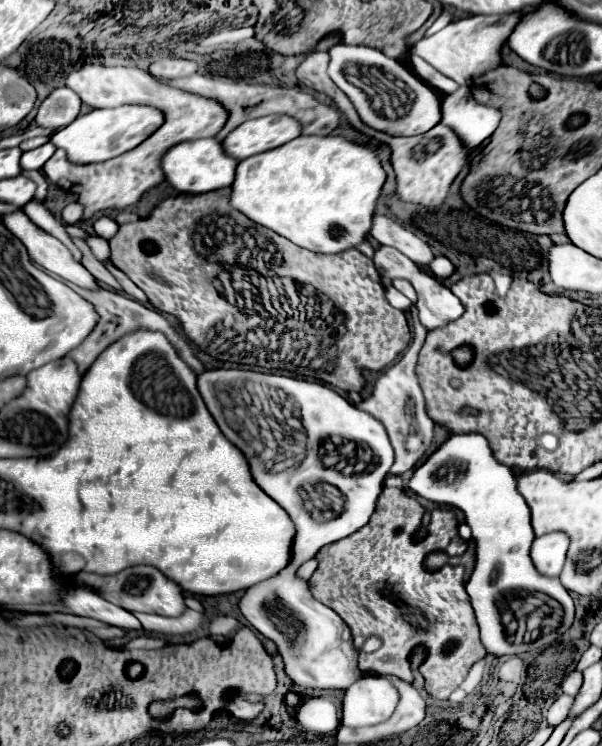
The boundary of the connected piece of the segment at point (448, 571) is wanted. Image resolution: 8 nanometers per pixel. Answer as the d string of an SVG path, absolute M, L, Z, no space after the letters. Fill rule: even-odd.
M384 488L368 524L364 524L358 532L328 544L316 554L320 564L310 578L310 590L316 600L334 608L334 612L338 612L342 620L350 624L354 644L360 652L358 654L360 670L372 674L390 672L402 676L404 680L410 680L412 650L416 646L424 646L426 658L418 666L418 672L424 676L426 692L436 700L446 700L462 684L470 668L486 656L486 650L478 638L478 624L474 622L470 600L466 598L464 566L462 564L452 566L450 562L434 570L426 566L426 558L432 552L444 552L450 558L462 556L466 552L466 542L458 536L458 518L450 508L436 508L432 510L432 520L426 524L426 536L418 538L416 536L418 530L424 528L422 516L424 516L424 508L418 504L414 496L408 496L404 490L398 488ZM370 636L378 636L382 640L382 646L376 652L366 654L362 652L362 644Z

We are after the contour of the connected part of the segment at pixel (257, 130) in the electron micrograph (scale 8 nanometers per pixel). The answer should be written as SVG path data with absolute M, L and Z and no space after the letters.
M262 116L252 122L244 122L238 130L230 132L222 142L226 154L236 160L250 158L254 154L274 150L302 134L302 124L290 116Z

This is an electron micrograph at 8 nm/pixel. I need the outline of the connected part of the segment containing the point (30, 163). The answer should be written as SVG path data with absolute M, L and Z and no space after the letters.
M52 142L36 148L36 150L30 150L30 152L24 152L22 154L22 160L20 160L20 166L24 170L42 170L42 166L52 158L52 154L56 152L56 146Z

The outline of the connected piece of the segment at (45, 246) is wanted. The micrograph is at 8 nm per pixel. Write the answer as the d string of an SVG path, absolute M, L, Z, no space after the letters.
M16 210L16 212L4 214L4 216L2 216L2 224L4 224L18 240L24 242L24 246L28 248L28 254L30 254L32 262L36 262L36 264L42 266L44 270L54 272L54 274L58 274L60 278L64 278L64 280L68 280L68 282L74 282L74 284L78 284L78 286L82 286L82 288L90 288L90 290L96 290L96 288L98 288L94 276L82 266L82 262L74 260L72 252L70 252L58 238L54 238L54 236L50 236L48 232L44 232L42 228L38 228L38 226L24 214L24 210Z

